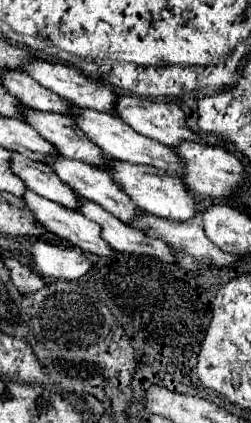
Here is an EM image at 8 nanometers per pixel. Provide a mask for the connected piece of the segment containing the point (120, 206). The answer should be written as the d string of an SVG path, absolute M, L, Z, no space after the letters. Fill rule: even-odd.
M62 154L60 158L56 158L56 162L52 162L52 170L56 170L58 178L64 184L72 186L76 194L100 204L104 210L108 210L122 222L128 222L140 212L136 204L118 188L118 184L110 178L106 170L96 170L96 166L64 158Z

